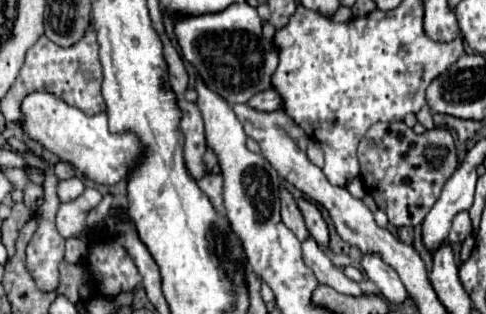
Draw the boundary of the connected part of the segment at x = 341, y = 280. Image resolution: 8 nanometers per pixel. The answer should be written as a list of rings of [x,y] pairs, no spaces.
[[[309,238],[307,242],[303,242],[303,260],[305,264],[315,272],[319,284],[327,284],[331,288],[335,288],[341,294],[349,294],[349,296],[363,296],[363,288],[359,282],[347,278],[343,274],[343,268],[335,266],[327,254],[323,254],[317,248],[317,242],[313,238]]]

